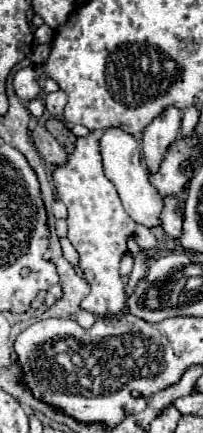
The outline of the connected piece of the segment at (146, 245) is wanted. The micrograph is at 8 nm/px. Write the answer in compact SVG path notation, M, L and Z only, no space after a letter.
M141 226L141 230L137 230L135 232L135 238L137 238L137 242L139 242L139 246L141 246L141 250L155 250L157 248L157 238L153 236L153 232L149 230L149 228L145 228L145 226Z

